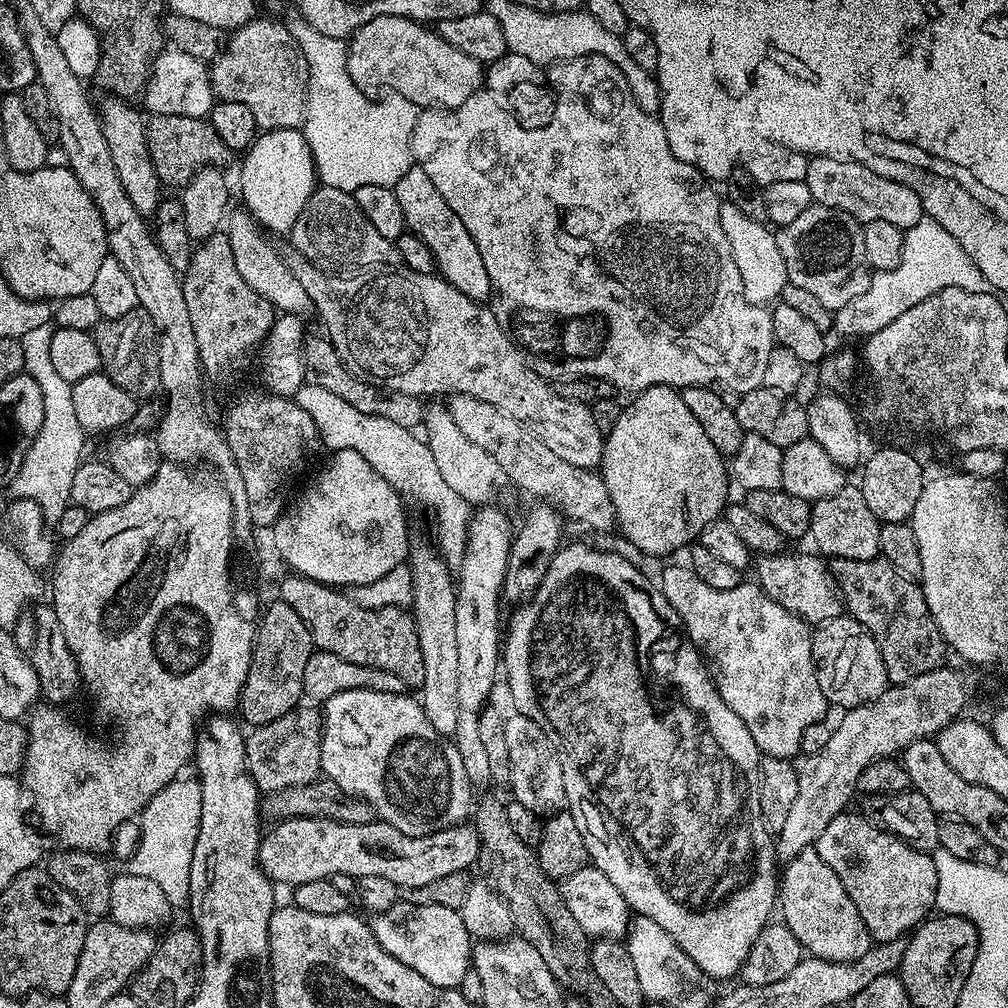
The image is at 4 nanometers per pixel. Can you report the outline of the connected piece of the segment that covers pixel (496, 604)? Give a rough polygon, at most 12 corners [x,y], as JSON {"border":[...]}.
{"border":[[477,509],[456,572],[458,719],[478,790],[493,781],[481,714],[500,674],[497,628],[513,539]]}

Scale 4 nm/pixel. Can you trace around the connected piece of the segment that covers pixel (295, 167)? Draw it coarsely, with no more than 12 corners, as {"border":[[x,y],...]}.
{"border":[[300,128],[261,131],[242,159],[243,207],[291,233],[318,187]]}

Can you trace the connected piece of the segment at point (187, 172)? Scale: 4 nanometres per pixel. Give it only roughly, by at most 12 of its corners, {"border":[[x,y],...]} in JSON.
{"border":[[207,118],[147,121],[161,185],[189,184],[230,159]]}

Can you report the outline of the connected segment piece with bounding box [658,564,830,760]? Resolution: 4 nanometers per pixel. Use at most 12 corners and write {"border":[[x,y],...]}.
{"border":[[672,564],[660,593],[765,756],[828,699],[813,629],[755,582]]}

